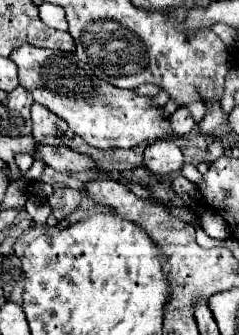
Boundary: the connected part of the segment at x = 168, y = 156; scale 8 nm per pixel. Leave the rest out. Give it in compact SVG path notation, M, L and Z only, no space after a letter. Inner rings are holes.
M169 139L155 141L145 149L145 167L157 175L175 173L183 167L183 153Z

